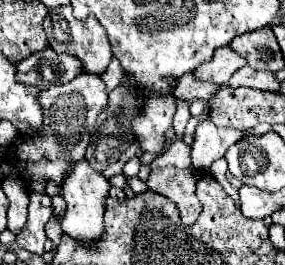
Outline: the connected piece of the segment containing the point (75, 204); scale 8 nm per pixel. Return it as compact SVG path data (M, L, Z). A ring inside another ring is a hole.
M87 160L77 162L63 178L63 182L59 184L61 188L61 196L67 202L67 212L63 216L61 228L65 234L89 242L93 238L99 238L103 234L103 210L105 210L105 196L111 188L111 184L107 182L107 178L103 178L99 172L95 172Z

